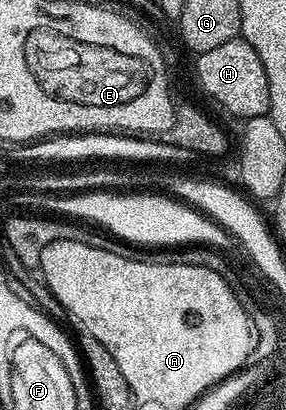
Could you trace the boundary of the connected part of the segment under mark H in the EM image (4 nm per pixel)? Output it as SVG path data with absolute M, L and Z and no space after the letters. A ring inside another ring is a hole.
M244 38L224 41L224 45L219 45L216 49L208 49L197 56L198 64L194 71L198 74L198 83L202 86L202 91L210 99L215 99L224 110L230 115L239 115L242 121L252 117L270 114L270 94L268 93L268 73L264 73L264 61L260 61L260 53L248 45Z

